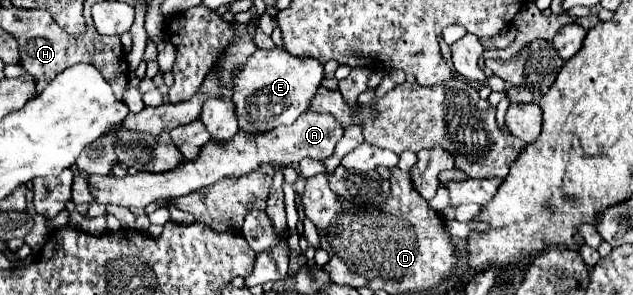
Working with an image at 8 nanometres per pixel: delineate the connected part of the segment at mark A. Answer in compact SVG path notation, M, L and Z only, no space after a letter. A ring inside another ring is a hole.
M307 111L299 121L293 125L279 125L265 133L243 133L241 129L235 133L229 141L209 141L201 147L199 155L193 161L183 161L175 169L163 171L163 173L143 173L137 171L135 175L125 177L103 177L103 175L91 175L89 177L89 189L95 195L97 203L115 203L123 207L137 207L145 209L149 203L159 199L175 199L193 191L199 191L207 185L213 185L221 179L241 177L245 173L251 173L261 163L269 165L297 165L303 157L313 159L325 159L333 155L335 143L343 137L343 125L331 117L321 115L315 111Z

